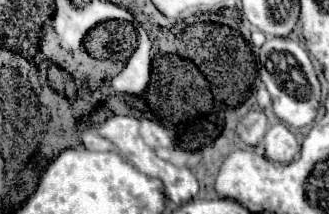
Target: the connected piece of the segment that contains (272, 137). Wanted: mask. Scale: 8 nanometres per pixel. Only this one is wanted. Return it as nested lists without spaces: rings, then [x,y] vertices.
[[[277,123],[269,129],[269,133],[265,135],[263,145],[265,145],[265,155],[271,161],[277,161],[277,163],[291,163],[293,157],[301,149],[295,135],[281,123]]]

